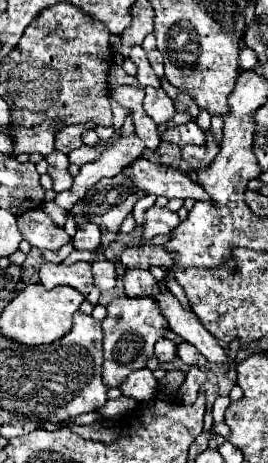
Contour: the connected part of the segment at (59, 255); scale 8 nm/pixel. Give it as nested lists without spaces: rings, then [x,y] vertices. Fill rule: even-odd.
[[[67,243],[67,245],[63,245],[59,251],[41,251],[41,253],[43,253],[43,257],[45,257],[47,261],[51,261],[51,263],[61,263],[69,253],[73,253],[73,245]]]

